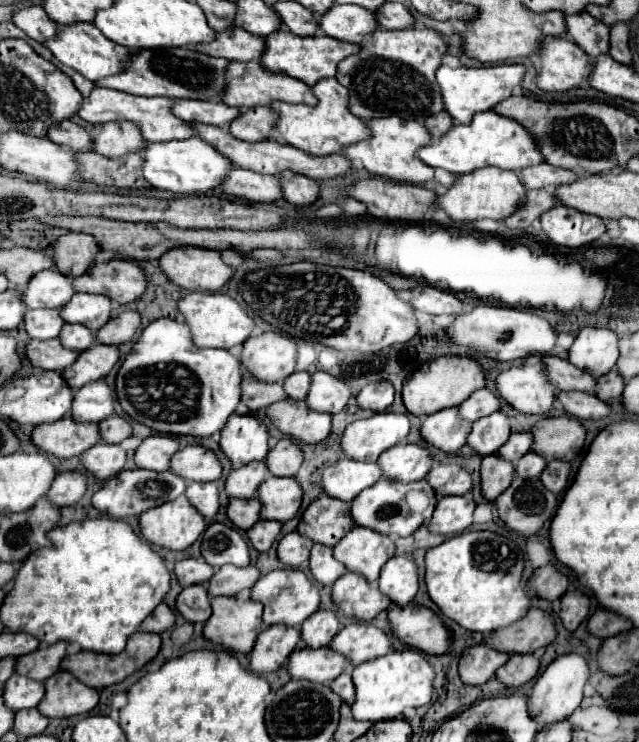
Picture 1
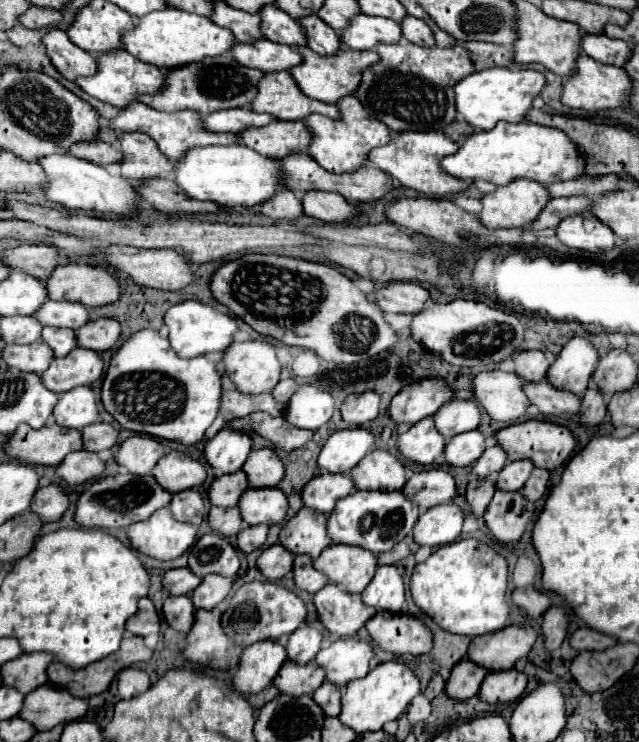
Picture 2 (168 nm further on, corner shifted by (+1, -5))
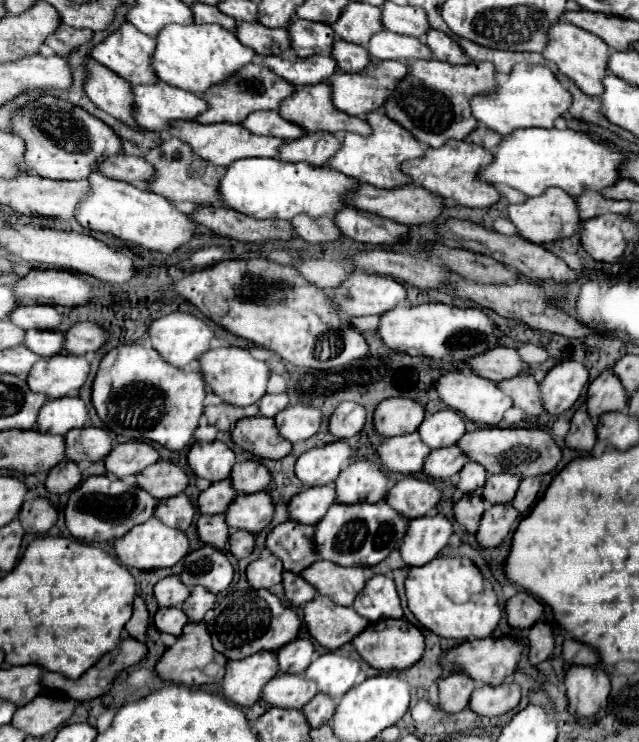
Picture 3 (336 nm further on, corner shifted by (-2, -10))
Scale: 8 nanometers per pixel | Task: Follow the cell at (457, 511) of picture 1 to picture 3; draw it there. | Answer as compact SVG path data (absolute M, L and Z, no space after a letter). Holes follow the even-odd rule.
M428 514L408 522L400 556L408 566L422 566L436 558L452 536L452 524L442 514Z

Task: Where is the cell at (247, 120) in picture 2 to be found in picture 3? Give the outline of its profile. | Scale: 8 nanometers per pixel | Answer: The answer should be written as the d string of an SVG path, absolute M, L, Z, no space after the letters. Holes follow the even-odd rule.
M268 110L268 112L254 112L244 120L244 128L262 136L278 136L284 140L296 140L306 136L306 130L300 128L296 122L286 120L282 114Z

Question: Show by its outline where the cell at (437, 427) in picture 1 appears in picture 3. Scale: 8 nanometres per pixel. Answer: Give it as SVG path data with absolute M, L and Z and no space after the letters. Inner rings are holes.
M418 432L384 438L378 446L378 458L382 466L394 474L420 472L428 452L430 448L420 440Z

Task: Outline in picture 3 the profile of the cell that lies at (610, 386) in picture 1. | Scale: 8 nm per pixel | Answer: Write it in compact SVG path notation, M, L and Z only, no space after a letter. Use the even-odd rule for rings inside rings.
M578 410L566 434L566 446L576 452L590 452L596 444L596 428L586 410Z

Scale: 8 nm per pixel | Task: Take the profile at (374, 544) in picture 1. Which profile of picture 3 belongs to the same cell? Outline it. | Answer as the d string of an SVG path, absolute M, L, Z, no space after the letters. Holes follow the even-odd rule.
M316 560L312 566L300 572L300 576L308 584L312 584L320 596L328 596L332 602L340 606L352 606L354 598L366 582L364 568L344 568L326 560Z

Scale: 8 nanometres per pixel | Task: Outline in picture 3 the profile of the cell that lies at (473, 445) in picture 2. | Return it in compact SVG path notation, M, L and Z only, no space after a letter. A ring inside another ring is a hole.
M456 446L440 448L440 450L432 450L428 454L428 458L424 460L422 472L428 478L448 480L448 478L456 476L466 462L468 462L468 458L460 452L460 448L456 448Z

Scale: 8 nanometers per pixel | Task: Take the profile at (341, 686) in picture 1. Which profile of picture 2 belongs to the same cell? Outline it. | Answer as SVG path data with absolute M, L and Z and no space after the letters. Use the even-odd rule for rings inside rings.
M325 681L315 693L313 699L317 699L317 703L321 705L321 709L325 711L325 715L337 717L341 713L341 693L343 689L331 681Z

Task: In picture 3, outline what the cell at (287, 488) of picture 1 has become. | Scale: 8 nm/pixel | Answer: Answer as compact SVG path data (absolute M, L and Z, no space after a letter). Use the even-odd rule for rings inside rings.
M256 492L248 496L238 494L224 516L230 530L246 530L250 534L258 534L264 526L270 524L272 514L272 498L266 492Z

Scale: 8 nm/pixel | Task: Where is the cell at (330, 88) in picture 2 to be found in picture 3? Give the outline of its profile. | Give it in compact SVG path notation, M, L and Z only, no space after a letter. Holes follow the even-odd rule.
M378 62L376 66L370 66L362 74L344 74L336 72L328 84L332 86L332 100L334 106L346 114L352 116L366 116L374 110L384 108L384 102L392 96L392 90L396 84L408 74L408 64L406 62Z

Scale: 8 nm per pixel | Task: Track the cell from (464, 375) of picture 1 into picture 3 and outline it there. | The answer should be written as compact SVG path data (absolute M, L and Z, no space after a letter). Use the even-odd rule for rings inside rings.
M388 398L382 400L372 416L372 426L380 436L398 436L416 432L424 420L424 406L414 400Z

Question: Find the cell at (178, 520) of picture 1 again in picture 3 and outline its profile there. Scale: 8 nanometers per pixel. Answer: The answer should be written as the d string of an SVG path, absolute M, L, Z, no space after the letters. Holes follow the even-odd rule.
M152 518L146 520L144 524L134 526L128 534L124 534L122 538L114 540L114 552L120 560L120 564L124 564L126 568L140 568L140 570L154 570L154 568L166 568L166 566L174 566L176 562L180 562L186 554L188 554L188 538L184 532L170 528L166 524L162 524L160 520Z

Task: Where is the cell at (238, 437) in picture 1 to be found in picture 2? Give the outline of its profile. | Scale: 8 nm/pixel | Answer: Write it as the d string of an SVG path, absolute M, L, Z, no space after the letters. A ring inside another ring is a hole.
M229 427L221 429L213 439L205 443L205 457L209 465L221 473L239 471L251 451L253 451L251 437L243 431Z

